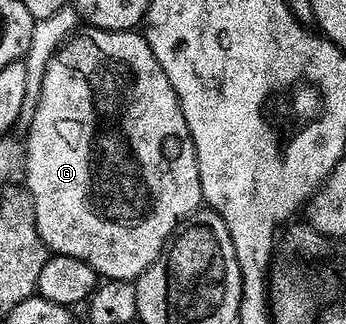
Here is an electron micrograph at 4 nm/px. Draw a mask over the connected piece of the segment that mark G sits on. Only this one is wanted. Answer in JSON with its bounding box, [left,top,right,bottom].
[22,27,203,281]

